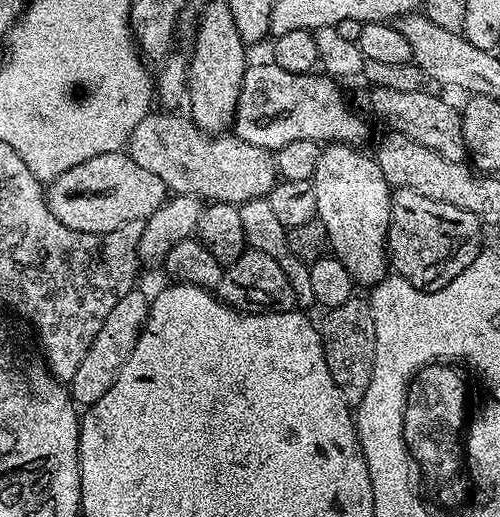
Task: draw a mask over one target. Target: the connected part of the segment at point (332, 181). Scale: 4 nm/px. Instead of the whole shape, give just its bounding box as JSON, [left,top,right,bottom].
[311,143,393,286]

